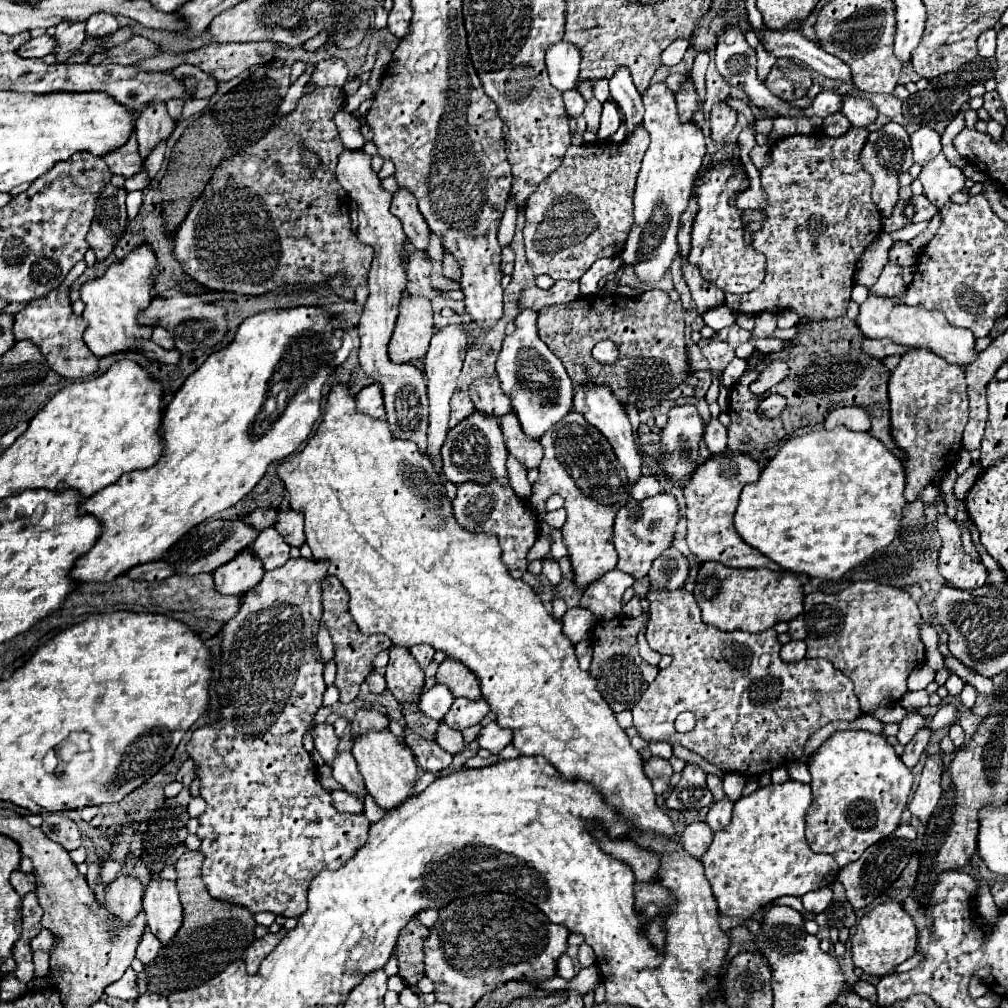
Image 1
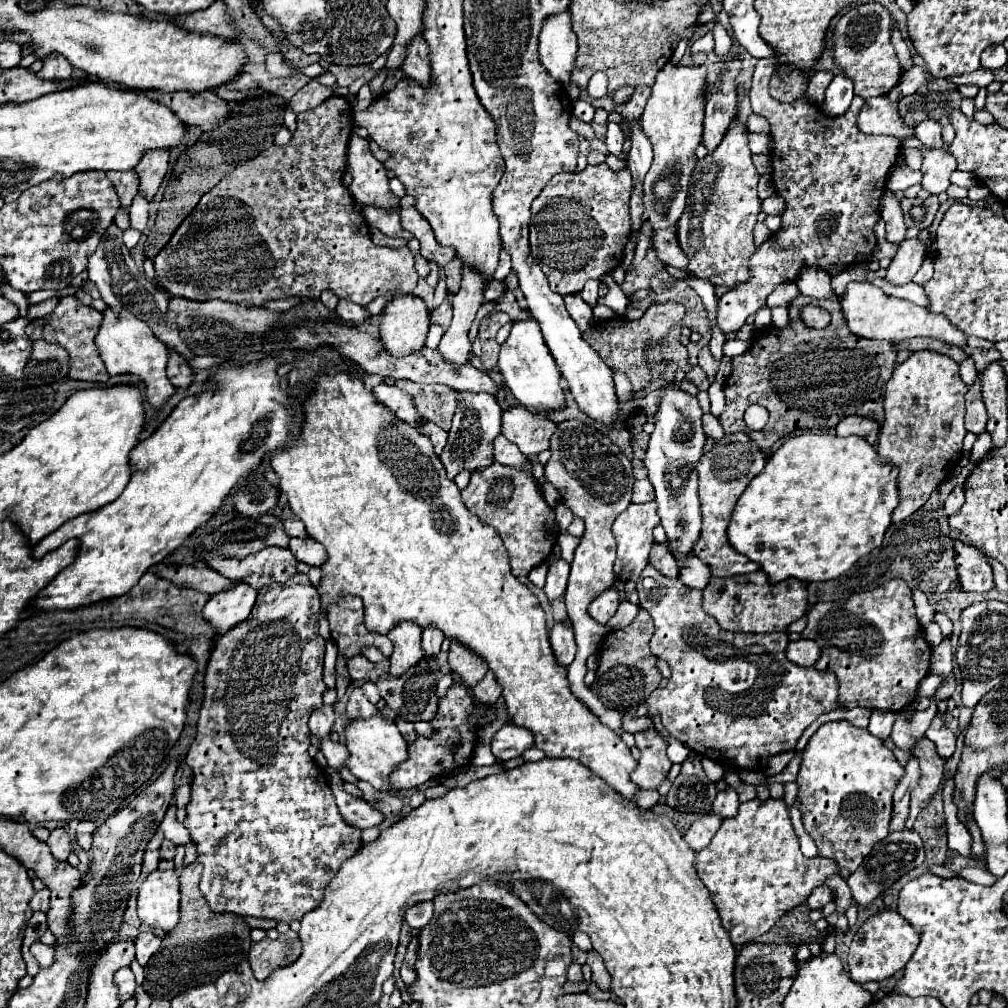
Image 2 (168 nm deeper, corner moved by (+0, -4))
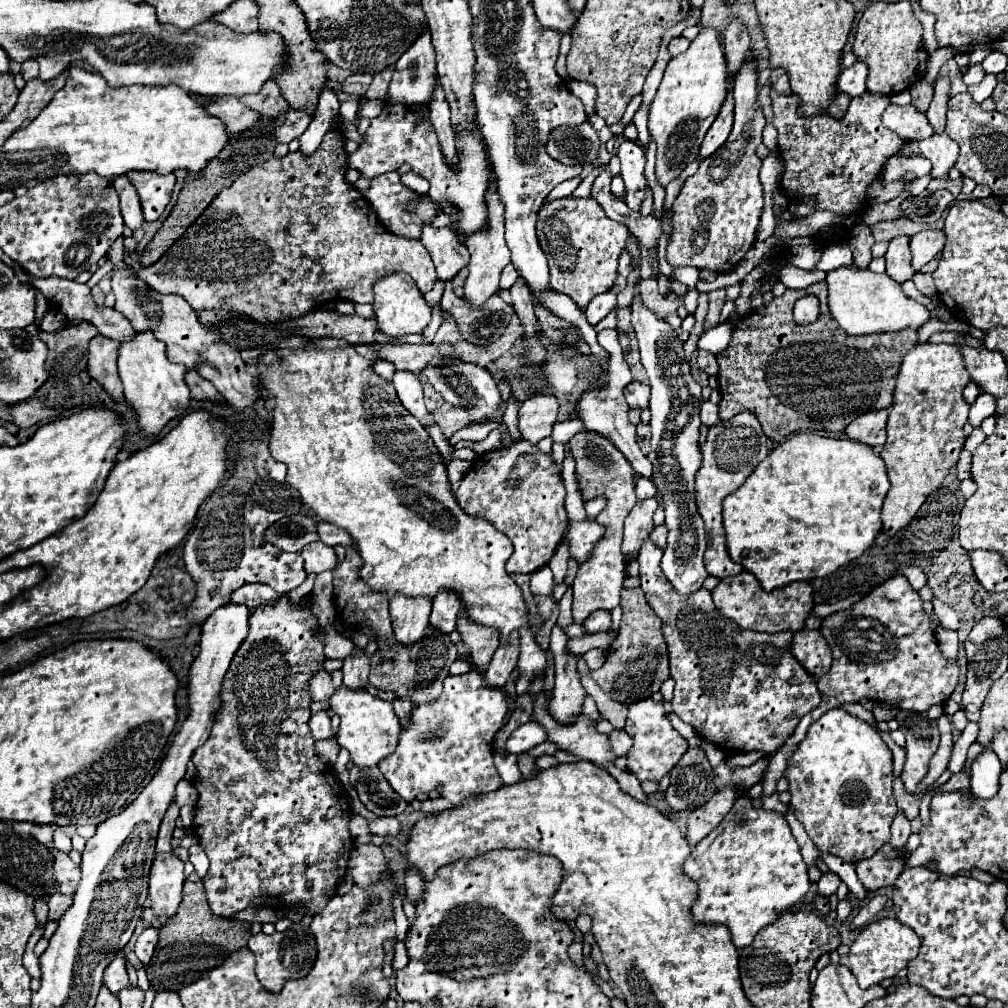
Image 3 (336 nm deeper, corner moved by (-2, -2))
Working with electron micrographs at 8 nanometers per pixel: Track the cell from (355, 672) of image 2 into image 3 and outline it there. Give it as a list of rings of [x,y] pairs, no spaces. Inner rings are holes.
[[[334,627],[324,629],[324,641],[326,641],[326,657],[330,659],[346,661],[356,651],[356,645],[348,637],[340,635]]]

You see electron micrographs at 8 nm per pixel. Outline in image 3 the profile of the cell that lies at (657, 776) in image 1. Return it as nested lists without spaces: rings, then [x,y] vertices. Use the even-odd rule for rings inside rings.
[[[644,699],[630,705],[630,713],[628,713],[628,721],[624,729],[634,739],[634,745],[628,751],[628,771],[634,773],[638,781],[646,781],[646,779],[660,781],[688,749],[686,739],[682,739],[678,731],[672,729],[662,703],[654,703],[652,699]]]

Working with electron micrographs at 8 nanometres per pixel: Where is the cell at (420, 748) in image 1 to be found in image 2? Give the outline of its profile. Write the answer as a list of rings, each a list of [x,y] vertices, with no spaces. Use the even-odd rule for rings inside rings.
[[[398,717],[398,719],[396,719],[396,725],[398,725],[398,729],[400,729],[402,737],[404,737],[408,743],[412,743],[412,741],[416,739],[416,733],[414,733],[414,725],[412,725],[410,721],[406,721],[404,717]]]

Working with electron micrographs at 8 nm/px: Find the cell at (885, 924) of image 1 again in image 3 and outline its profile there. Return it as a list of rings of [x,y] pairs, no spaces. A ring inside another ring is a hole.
[[[878,919],[868,923],[856,937],[854,945],[850,947],[850,971],[856,975],[858,985],[862,989],[880,983],[886,977],[896,977],[900,969],[904,969],[920,951],[920,939],[918,935],[902,925],[898,919]]]

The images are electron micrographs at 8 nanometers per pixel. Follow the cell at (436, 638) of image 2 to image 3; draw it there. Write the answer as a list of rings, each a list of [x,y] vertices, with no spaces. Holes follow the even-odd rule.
[[[438,593],[432,601],[432,615],[430,615],[430,625],[442,633],[452,633],[456,629],[456,619],[458,619],[458,597],[454,593]]]

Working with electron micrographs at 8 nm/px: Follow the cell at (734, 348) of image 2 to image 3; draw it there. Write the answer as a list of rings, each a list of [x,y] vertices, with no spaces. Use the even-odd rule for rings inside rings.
[[[728,321],[726,323],[720,323],[720,325],[708,329],[708,331],[704,331],[700,335],[698,349],[706,349],[706,351],[718,355],[718,353],[722,353],[730,345],[732,333],[734,333],[734,327]]]

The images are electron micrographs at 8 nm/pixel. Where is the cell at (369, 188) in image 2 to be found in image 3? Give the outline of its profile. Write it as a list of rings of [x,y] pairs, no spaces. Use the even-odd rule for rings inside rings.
[[[384,173],[378,177],[368,179],[370,187],[366,191],[362,191],[362,195],[368,199],[368,203],[372,205],[372,209],[378,213],[380,221],[386,225],[388,231],[400,235],[400,237],[410,237],[410,239],[420,239],[420,229],[422,223],[430,223],[432,217],[436,215],[434,203],[430,203],[428,195],[418,195],[412,189],[404,187],[400,183],[398,173]]]

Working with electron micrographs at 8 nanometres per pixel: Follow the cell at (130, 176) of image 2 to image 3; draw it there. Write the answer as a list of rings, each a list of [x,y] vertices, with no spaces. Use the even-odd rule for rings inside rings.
[[[126,175],[116,177],[112,181],[112,185],[120,195],[120,211],[124,217],[124,225],[130,227],[132,231],[138,229],[144,223],[144,217],[142,217],[142,209],[140,209],[140,197],[134,191],[134,185],[126,179]]]

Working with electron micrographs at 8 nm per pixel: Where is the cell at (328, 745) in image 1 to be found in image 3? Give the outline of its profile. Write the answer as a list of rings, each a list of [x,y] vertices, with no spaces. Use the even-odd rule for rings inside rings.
[[[324,669],[310,679],[310,695],[312,695],[312,701],[330,703],[330,697],[334,695],[334,691],[336,691],[336,689],[334,689],[334,685],[332,685],[330,673],[326,673]]]

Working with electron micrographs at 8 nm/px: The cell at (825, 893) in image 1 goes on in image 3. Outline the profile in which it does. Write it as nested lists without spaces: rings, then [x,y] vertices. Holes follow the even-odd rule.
[[[826,873],[826,875],[822,875],[820,881],[816,883],[816,887],[818,887],[818,895],[830,897],[832,893],[836,893],[838,885],[840,885],[840,877],[834,875],[834,873]]]

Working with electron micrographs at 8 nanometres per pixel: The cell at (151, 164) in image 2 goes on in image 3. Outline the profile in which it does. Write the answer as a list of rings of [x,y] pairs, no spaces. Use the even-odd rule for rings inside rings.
[[[130,171],[126,177],[132,181],[132,185],[140,195],[144,219],[146,221],[158,219],[170,201],[176,183],[174,173],[160,175],[154,171]]]

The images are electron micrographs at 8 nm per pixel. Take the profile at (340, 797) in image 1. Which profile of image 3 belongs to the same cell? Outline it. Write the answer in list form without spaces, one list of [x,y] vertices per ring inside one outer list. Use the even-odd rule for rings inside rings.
[[[376,817],[374,821],[368,821],[368,827],[374,835],[398,835],[400,823],[396,817]]]

